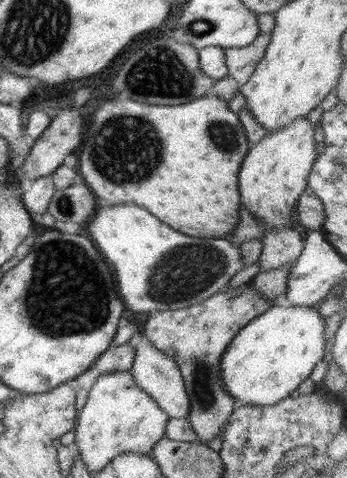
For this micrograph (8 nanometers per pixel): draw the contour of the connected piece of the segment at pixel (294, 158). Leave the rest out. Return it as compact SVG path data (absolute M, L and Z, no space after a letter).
M302 116L282 130L268 132L258 144L249 150L238 174L238 188L242 196L242 206L248 208L258 221L264 221L267 231L274 227L288 227L288 224L295 221L297 200L307 187L308 175L318 158L317 148L314 139L314 124L308 121L308 116Z

